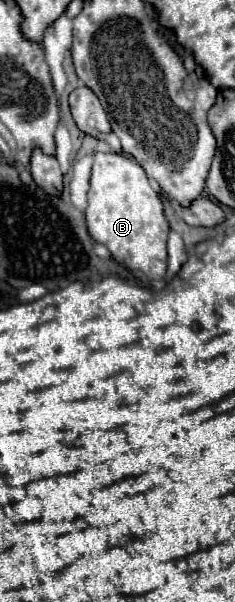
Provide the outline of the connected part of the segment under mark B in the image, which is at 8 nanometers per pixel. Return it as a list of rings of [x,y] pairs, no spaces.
[[[116,153],[94,155],[86,223],[94,241],[106,245],[116,261],[130,269],[142,271],[148,279],[164,277],[168,259],[168,221],[156,189],[150,185],[144,169],[134,159]]]

